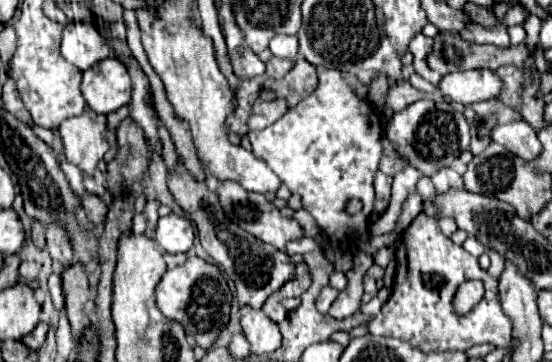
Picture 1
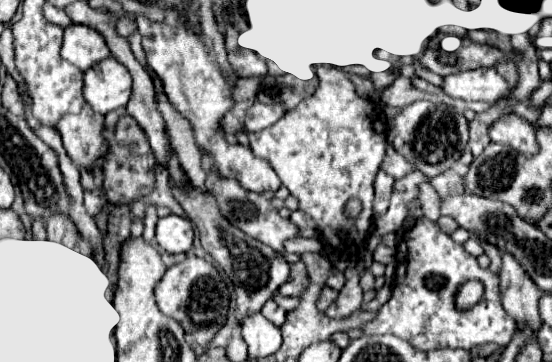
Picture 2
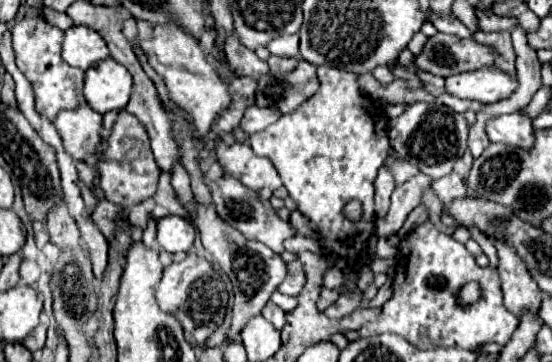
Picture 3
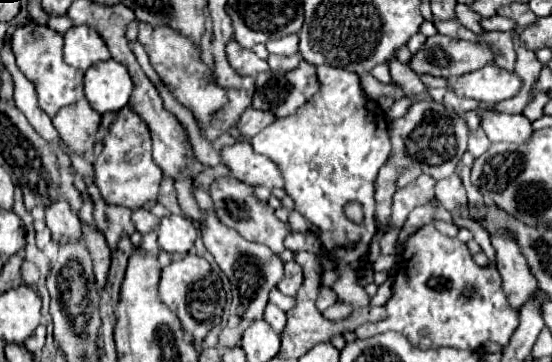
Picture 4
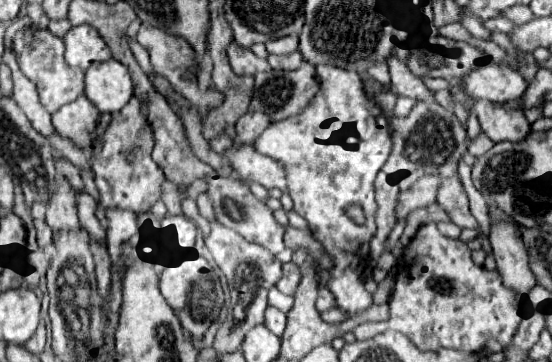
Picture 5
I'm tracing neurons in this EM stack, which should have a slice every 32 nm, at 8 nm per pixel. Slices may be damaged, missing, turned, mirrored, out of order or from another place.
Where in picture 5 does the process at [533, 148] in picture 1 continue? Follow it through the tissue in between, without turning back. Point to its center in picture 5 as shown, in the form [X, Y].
[499, 125]

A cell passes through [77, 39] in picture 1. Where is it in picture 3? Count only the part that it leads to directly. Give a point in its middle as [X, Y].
[82, 47]

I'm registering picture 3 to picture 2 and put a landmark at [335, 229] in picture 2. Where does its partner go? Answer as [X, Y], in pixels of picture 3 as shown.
[335, 229]

